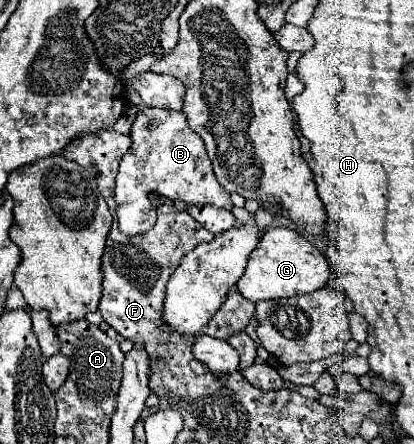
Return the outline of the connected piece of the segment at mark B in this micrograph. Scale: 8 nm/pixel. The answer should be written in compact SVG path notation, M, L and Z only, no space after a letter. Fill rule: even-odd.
M147 107L137 113L137 121L131 127L131 139L133 145L123 155L115 185L121 233L137 235L149 231L155 225L155 209L149 201L149 191L157 191L159 195L169 199L179 199L187 205L209 203L221 209L233 207L229 193L213 175L203 139L195 131L191 131L183 113Z

